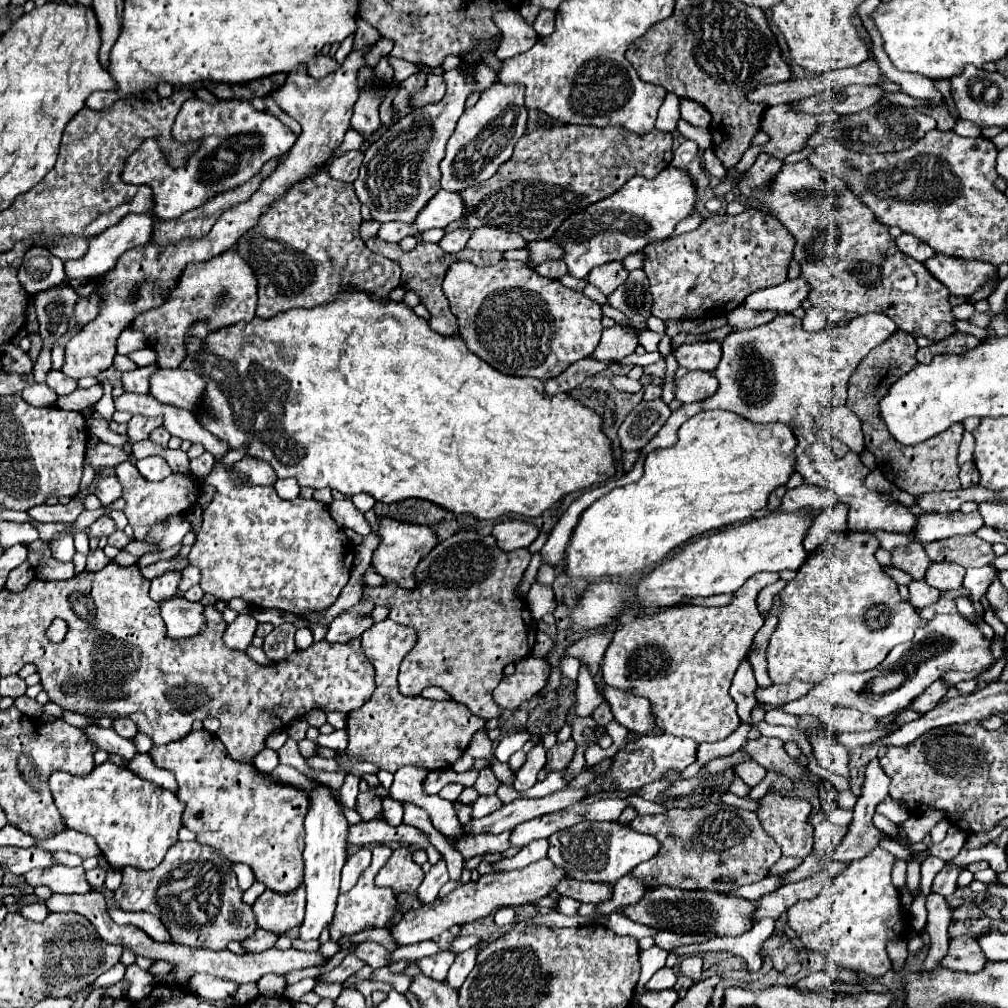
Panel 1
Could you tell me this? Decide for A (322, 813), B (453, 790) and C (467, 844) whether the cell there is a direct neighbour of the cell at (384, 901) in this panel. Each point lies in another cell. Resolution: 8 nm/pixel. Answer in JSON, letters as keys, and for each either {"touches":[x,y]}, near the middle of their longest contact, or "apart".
{"A":{"touches":[334,909]},"B":"apart","C":"apart"}

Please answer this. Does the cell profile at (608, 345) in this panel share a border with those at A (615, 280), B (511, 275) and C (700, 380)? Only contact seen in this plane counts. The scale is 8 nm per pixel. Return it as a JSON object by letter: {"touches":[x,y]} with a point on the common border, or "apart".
{"A":"apart","B":{"touches":[598,343]},"C":"apart"}

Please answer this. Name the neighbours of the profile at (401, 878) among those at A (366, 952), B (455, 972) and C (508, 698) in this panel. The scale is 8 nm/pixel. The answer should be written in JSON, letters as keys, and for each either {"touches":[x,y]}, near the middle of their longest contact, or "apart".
{"A":"apart","B":"apart","C":"apart"}

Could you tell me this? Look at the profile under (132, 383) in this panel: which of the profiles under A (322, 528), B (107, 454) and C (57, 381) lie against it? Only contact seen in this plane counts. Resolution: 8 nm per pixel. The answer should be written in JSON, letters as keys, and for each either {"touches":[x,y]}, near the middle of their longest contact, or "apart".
{"A":{"touches":[137,392]},"B":"apart","C":"apart"}

